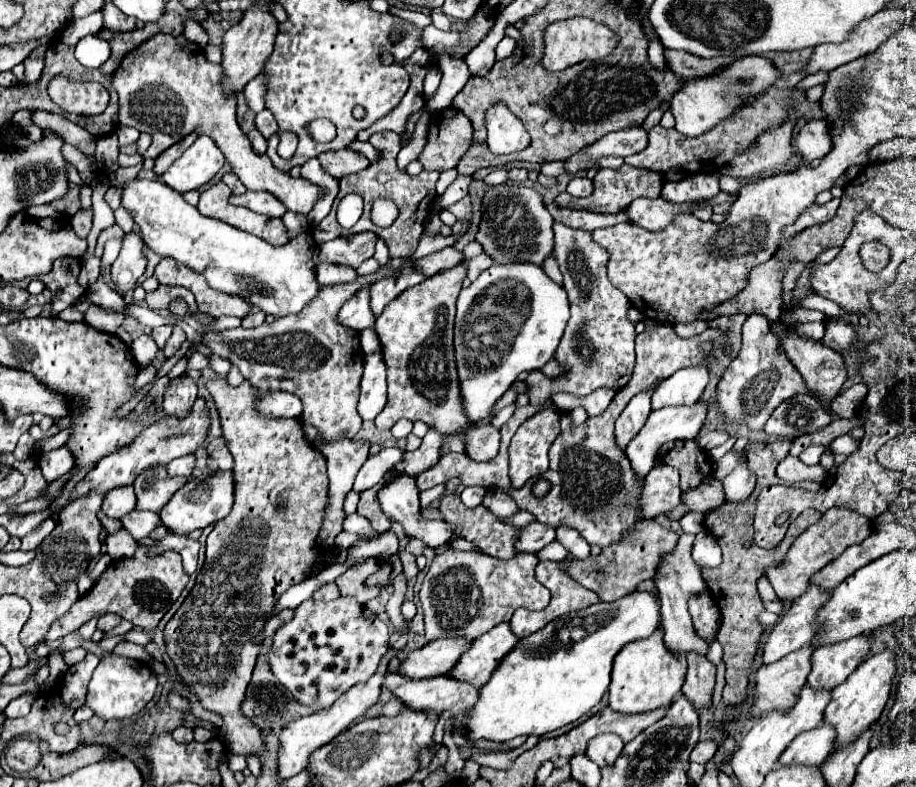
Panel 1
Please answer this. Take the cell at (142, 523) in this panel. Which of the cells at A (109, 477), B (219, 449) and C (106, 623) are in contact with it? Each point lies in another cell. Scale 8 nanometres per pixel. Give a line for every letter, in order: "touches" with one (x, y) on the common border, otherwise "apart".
A: apart
B: apart
C: apart

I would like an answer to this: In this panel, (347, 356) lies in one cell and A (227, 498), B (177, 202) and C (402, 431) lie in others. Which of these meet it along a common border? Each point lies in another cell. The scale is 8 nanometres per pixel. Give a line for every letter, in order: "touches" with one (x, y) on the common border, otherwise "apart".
A: apart
B: touches (303, 308)
C: apart

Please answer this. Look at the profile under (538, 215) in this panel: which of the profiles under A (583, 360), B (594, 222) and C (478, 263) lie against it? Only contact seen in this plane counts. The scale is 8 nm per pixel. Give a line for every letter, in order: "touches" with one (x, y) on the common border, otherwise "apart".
A: touches (553, 237)
B: touches (549, 213)
C: touches (489, 256)

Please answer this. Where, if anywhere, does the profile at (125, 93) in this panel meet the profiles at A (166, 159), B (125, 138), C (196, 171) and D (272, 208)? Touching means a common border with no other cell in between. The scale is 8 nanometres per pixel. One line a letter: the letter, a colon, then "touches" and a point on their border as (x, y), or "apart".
A: touches (175, 143)
B: touches (130, 126)
C: touches (215, 143)
D: touches (272, 194)

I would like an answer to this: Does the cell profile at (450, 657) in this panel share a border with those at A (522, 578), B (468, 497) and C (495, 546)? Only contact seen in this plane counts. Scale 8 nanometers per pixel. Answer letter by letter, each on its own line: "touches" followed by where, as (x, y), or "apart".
A: touches (449, 637)
B: apart
C: apart

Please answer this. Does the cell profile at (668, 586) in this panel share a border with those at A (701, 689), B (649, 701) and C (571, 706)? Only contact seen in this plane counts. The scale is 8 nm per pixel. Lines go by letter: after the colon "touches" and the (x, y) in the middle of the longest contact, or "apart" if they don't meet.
A: touches (696, 652)
B: touches (666, 645)
C: touches (659, 608)

